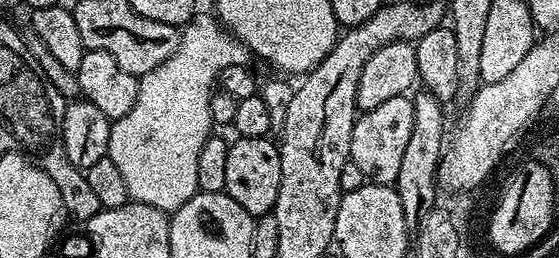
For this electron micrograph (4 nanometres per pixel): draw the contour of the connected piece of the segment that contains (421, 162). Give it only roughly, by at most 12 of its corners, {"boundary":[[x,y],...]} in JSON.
{"boundary":[[412,96],[415,125],[395,184],[410,221],[438,202],[446,104]]}

